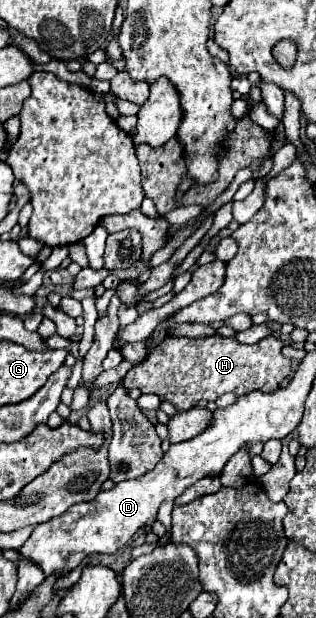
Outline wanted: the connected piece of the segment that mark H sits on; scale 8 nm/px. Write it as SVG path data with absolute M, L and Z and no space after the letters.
M213 335L207 339L167 337L151 351L143 363L123 377L125 387L137 387L141 393L153 393L171 403L177 411L187 411L199 401L217 401L223 393L247 395L251 391L279 389L291 373L291 361L283 357L283 339L267 337L255 345L241 345L235 337Z

